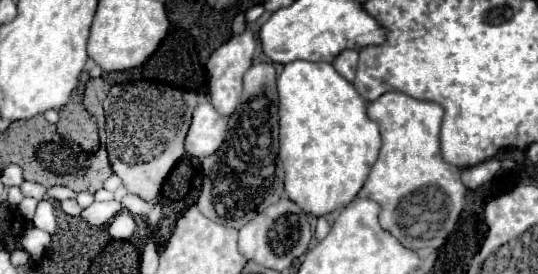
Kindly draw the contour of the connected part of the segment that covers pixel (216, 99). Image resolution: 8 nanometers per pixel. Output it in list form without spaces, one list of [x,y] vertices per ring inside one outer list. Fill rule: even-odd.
[[[246,30],[246,32],[242,32],[242,34],[234,36],[234,38],[230,38],[228,42],[224,42],[220,48],[216,48],[212,52],[212,56],[208,58],[208,62],[206,62],[206,68],[208,68],[208,74],[210,74],[210,82],[208,82],[208,86],[210,86],[210,100],[212,100],[212,106],[222,116],[230,116],[236,110],[236,104],[240,102],[242,76],[252,66],[252,56],[254,56],[256,44],[258,44],[256,34]]]

